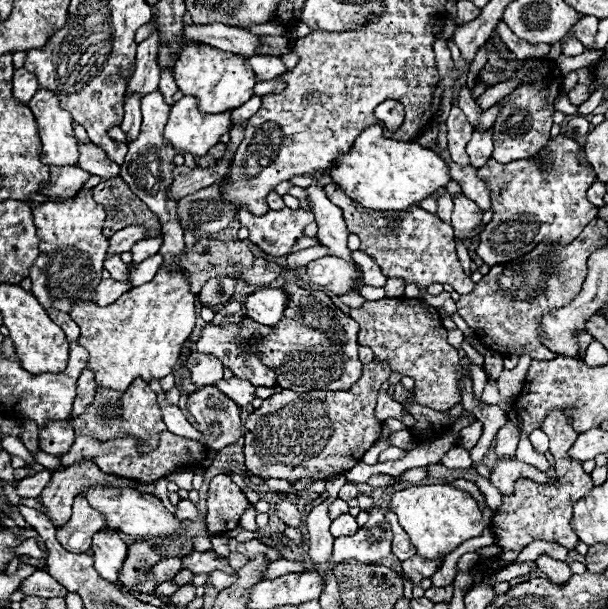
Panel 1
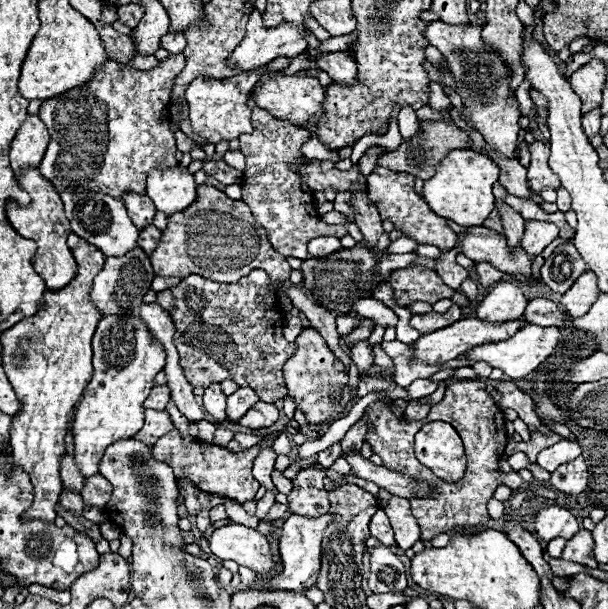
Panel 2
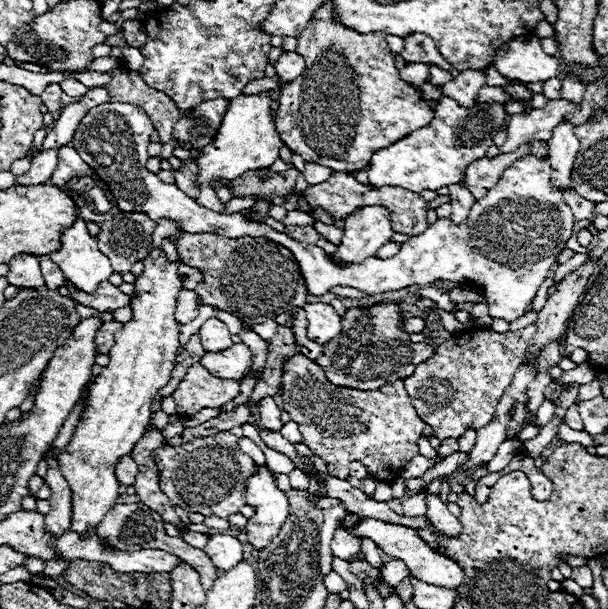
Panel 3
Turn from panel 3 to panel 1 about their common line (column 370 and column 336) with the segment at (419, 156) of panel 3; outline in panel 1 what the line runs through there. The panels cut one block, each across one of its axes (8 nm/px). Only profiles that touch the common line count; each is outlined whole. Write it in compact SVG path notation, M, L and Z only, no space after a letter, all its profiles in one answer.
M368 126L360 132L346 156L338 156L328 172L352 200L370 210L406 210L428 198L450 182L446 162L428 148L414 142L398 142L382 136L380 126Z

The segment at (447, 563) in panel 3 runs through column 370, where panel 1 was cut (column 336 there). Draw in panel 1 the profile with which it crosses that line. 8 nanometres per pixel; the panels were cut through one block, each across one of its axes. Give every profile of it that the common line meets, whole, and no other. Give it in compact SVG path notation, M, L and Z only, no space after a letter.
M342 514L342 516L338 516L336 520L332 520L330 532L332 532L334 538L340 538L340 536L352 536L354 532L358 532L356 518L350 516L350 514Z

